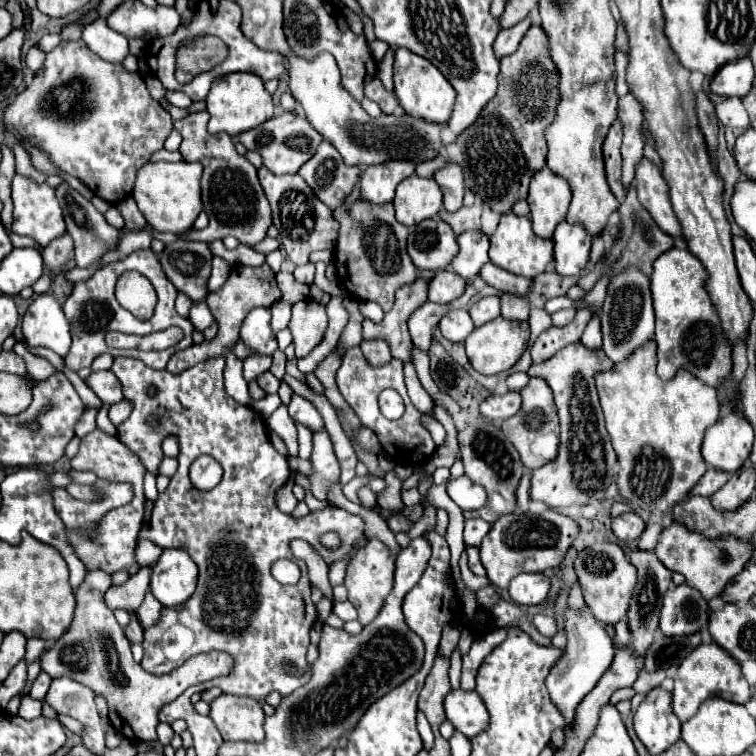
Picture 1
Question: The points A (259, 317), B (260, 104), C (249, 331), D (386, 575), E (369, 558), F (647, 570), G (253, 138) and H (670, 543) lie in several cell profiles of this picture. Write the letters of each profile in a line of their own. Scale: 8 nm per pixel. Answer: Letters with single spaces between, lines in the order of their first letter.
A C
B
D E
F
G
H

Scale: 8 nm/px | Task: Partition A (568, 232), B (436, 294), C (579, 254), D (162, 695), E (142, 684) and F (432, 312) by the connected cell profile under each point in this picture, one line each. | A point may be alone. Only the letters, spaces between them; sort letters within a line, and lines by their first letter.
A C
B
D E
F

